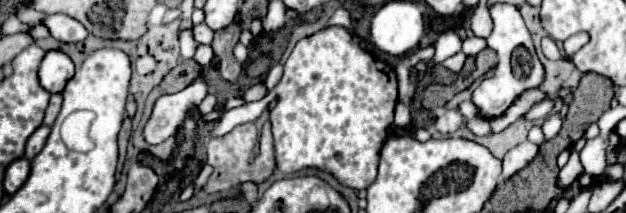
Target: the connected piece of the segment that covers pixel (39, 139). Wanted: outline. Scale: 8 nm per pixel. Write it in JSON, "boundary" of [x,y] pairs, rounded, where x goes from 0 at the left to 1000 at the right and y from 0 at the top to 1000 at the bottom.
{"boundary":[[[67,587],[67,596],[61,596],[61,606],[51,624],[51,643],[48,643],[45,671],[42,671],[42,737],[45,737],[48,756],[67,709],[67,690],[73,681],[77,634],[80,634],[80,596],[77,596],[77,587]]]}

